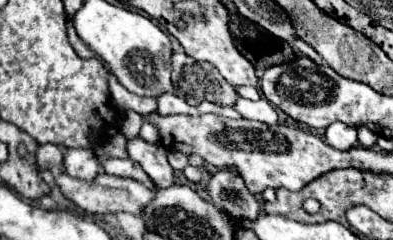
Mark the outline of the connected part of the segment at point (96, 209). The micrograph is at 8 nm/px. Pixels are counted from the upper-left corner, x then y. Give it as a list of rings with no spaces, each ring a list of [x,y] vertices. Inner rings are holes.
[[[65,172],[59,174],[55,178],[59,190],[63,192],[63,196],[67,200],[71,200],[73,204],[77,204],[81,210],[89,212],[89,214],[117,214],[117,212],[129,212],[135,216],[143,214],[143,208],[155,198],[155,192],[147,186],[143,186],[141,182],[135,182],[131,178],[119,178],[119,176],[107,176],[105,172],[101,172],[95,180],[85,182],[85,180],[73,180],[71,176],[67,176]]]

